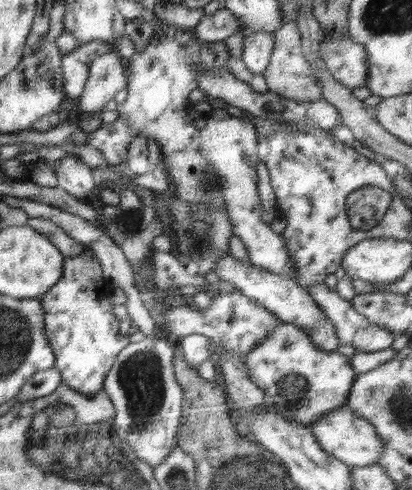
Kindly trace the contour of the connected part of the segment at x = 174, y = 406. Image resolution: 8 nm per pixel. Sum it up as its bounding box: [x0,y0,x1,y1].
[103,333,183,469]

